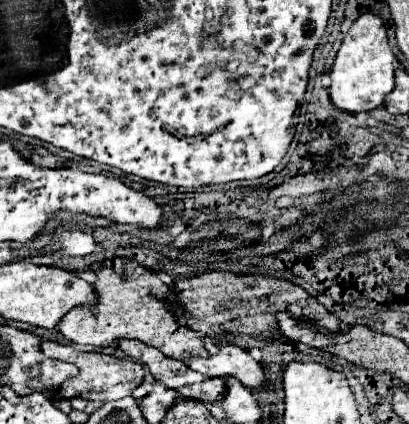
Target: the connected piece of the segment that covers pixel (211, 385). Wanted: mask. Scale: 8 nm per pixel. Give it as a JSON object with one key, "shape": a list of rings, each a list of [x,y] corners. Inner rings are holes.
{"shape":[[[206,378],[198,382],[198,400],[200,402],[220,402],[226,392],[226,382],[222,378]]]}

